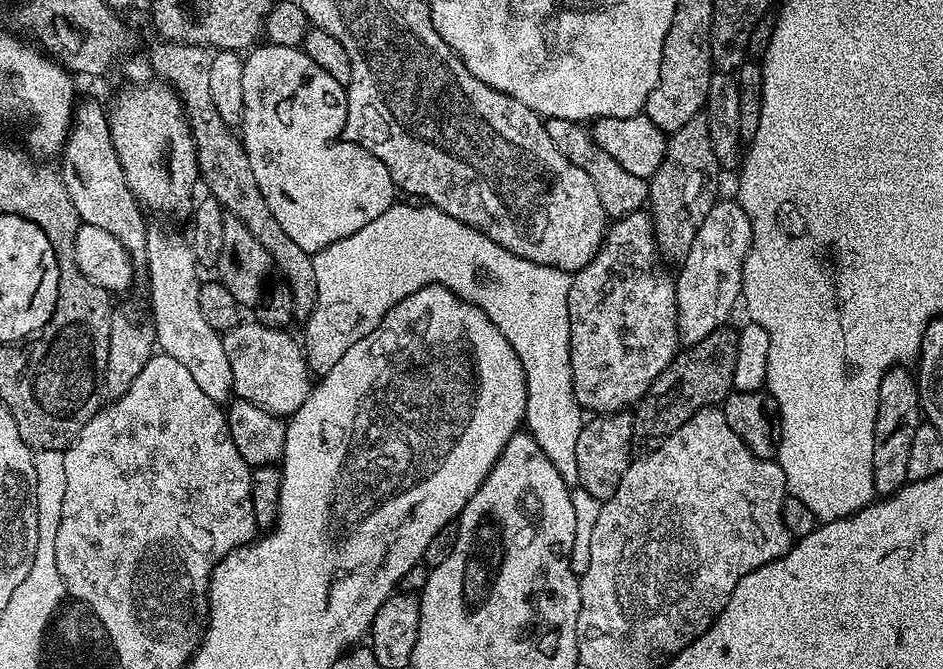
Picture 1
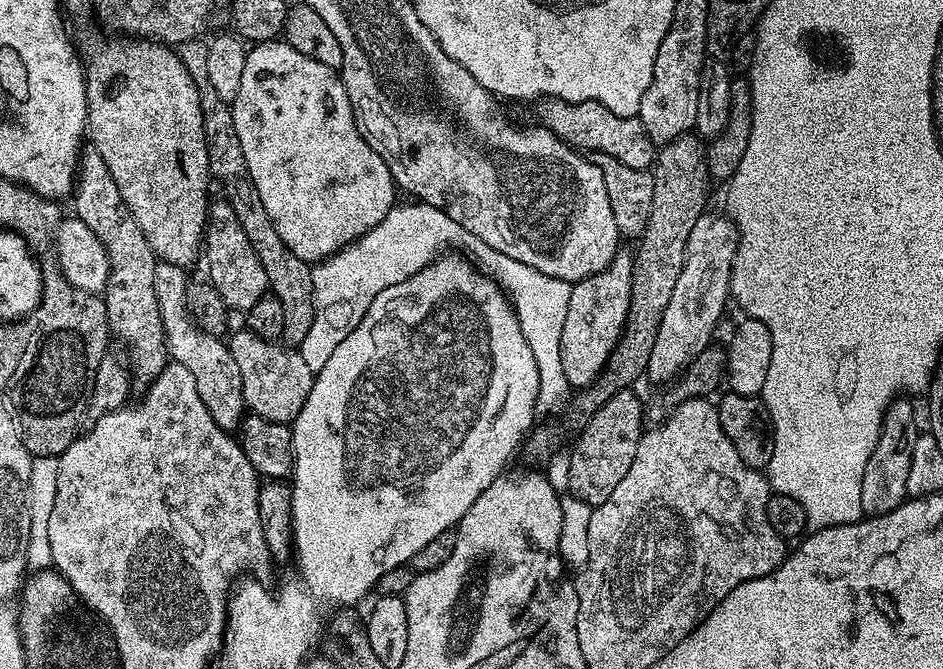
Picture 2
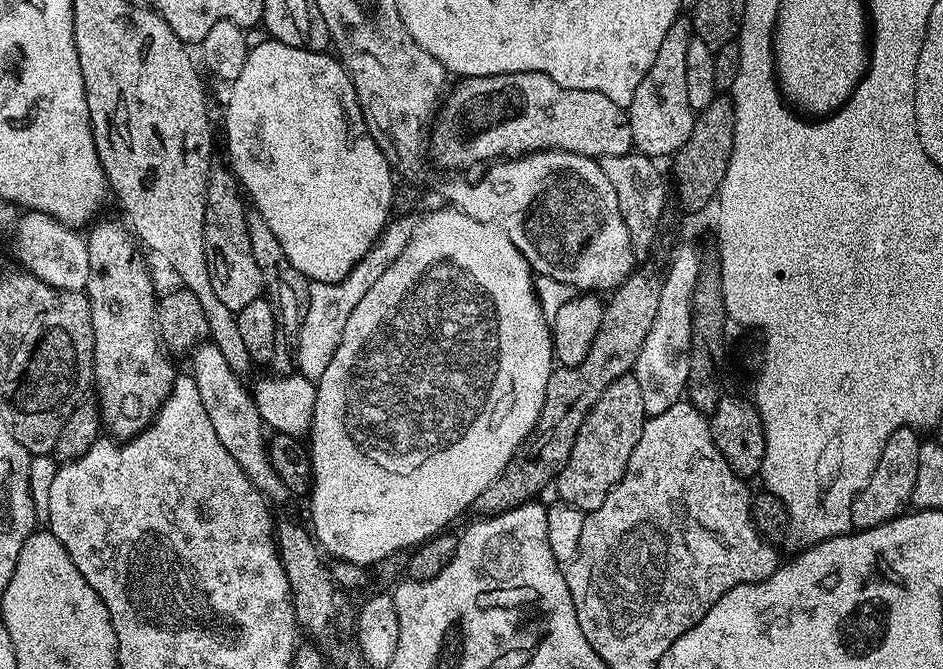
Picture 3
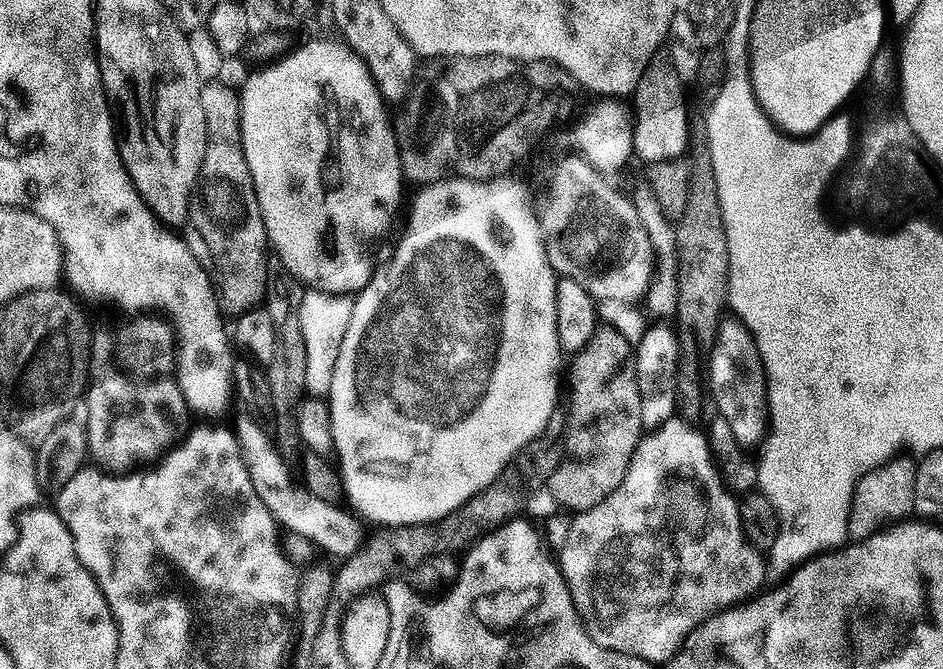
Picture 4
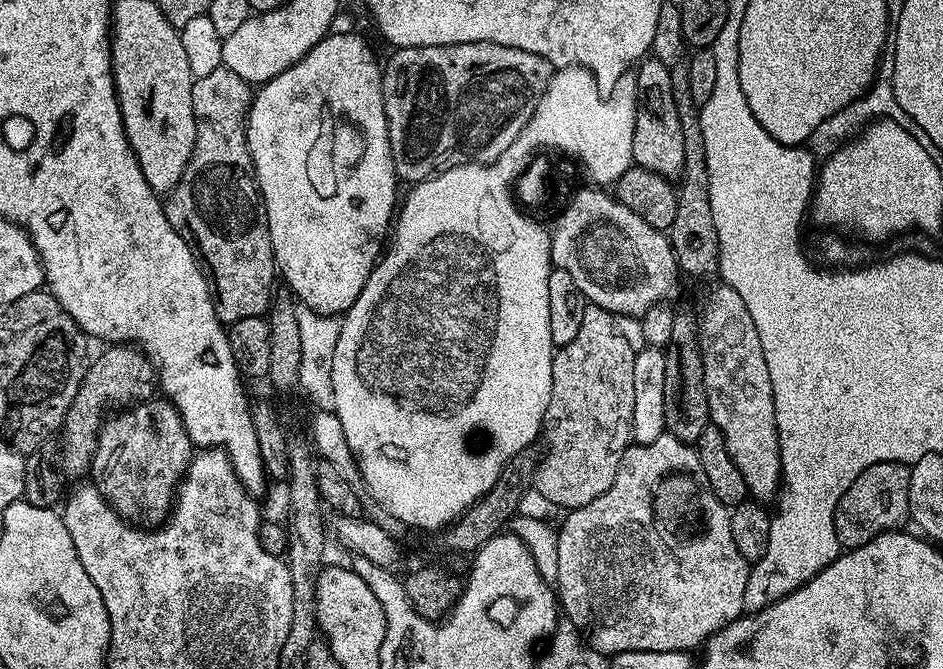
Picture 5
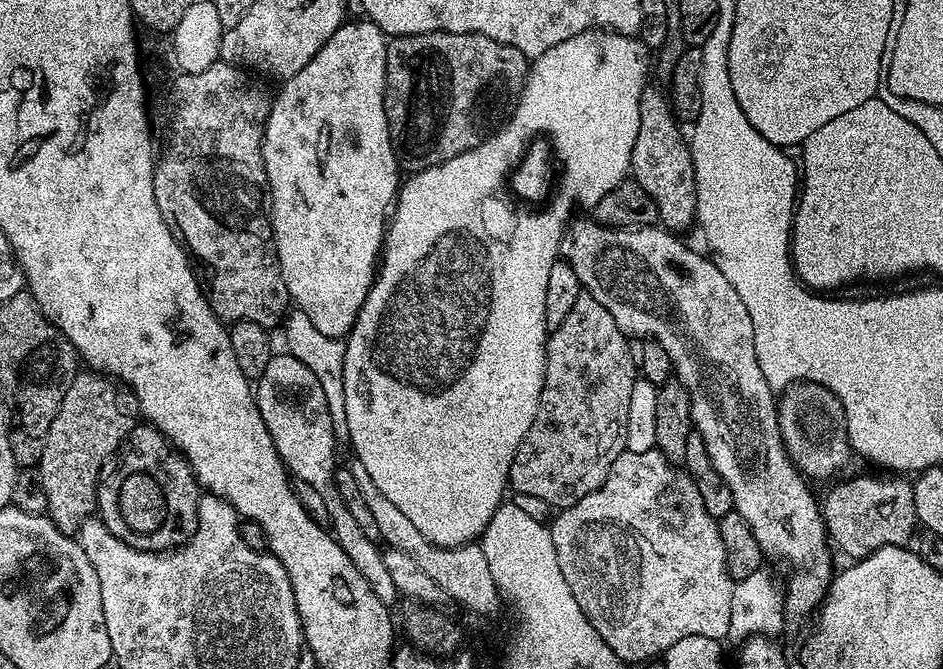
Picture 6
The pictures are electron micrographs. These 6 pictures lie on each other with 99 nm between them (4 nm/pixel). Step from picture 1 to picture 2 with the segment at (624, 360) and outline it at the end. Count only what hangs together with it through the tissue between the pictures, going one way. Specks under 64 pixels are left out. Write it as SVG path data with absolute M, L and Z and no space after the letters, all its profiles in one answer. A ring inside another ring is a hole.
M617 259L598 274L572 284L566 322L562 322L562 371L573 389L583 390L595 382L624 334L632 297L632 265Z

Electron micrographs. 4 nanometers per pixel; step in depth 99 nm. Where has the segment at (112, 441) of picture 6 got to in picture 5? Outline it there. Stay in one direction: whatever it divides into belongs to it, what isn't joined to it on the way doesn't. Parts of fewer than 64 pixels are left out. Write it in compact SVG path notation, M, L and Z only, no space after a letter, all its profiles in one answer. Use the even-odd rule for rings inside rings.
M114 344L105 349L97 360L95 357L89 363L86 374L78 386L78 394L74 394L70 410L66 410L66 418L59 433L60 464L58 463L59 471L65 477L89 475L96 453L96 443L100 437L100 427L104 425L109 410L123 410L139 401L149 399L154 392L152 361L139 348L127 344Z

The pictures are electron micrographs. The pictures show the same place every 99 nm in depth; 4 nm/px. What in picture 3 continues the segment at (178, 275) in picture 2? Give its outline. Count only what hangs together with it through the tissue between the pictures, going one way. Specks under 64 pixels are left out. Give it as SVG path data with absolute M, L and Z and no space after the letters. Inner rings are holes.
M204 342L191 353L192 368L190 375L198 382L198 394L202 394L202 406L206 406L206 414L214 426L214 434L218 434L218 442L230 450L234 462L242 466L246 478L269 501L289 499L288 488L278 478L274 466L268 457L268 440L264 419L258 414L253 393L244 385L245 381L234 370L230 370L230 362L226 362L222 350L211 342Z

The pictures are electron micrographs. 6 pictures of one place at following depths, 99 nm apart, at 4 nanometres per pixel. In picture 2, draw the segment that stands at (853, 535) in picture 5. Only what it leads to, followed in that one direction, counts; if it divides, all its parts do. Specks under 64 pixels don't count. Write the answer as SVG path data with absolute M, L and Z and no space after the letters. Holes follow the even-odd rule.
M897 398L884 412L884 421L880 424L880 437L870 454L870 462L866 462L866 474L862 474L862 510L864 516L881 516L894 510L899 504L904 503L908 496L906 478L910 474L910 458L914 455L914 442L918 435L916 428L916 412L908 398Z

